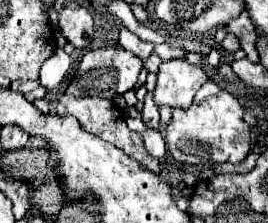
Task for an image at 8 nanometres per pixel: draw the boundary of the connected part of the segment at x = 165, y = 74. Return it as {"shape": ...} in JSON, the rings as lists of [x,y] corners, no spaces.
{"shape":[[[187,59],[163,61],[157,71],[157,87],[153,99],[157,105],[169,107],[189,107],[197,89],[207,81],[207,73],[191,65]]]}

